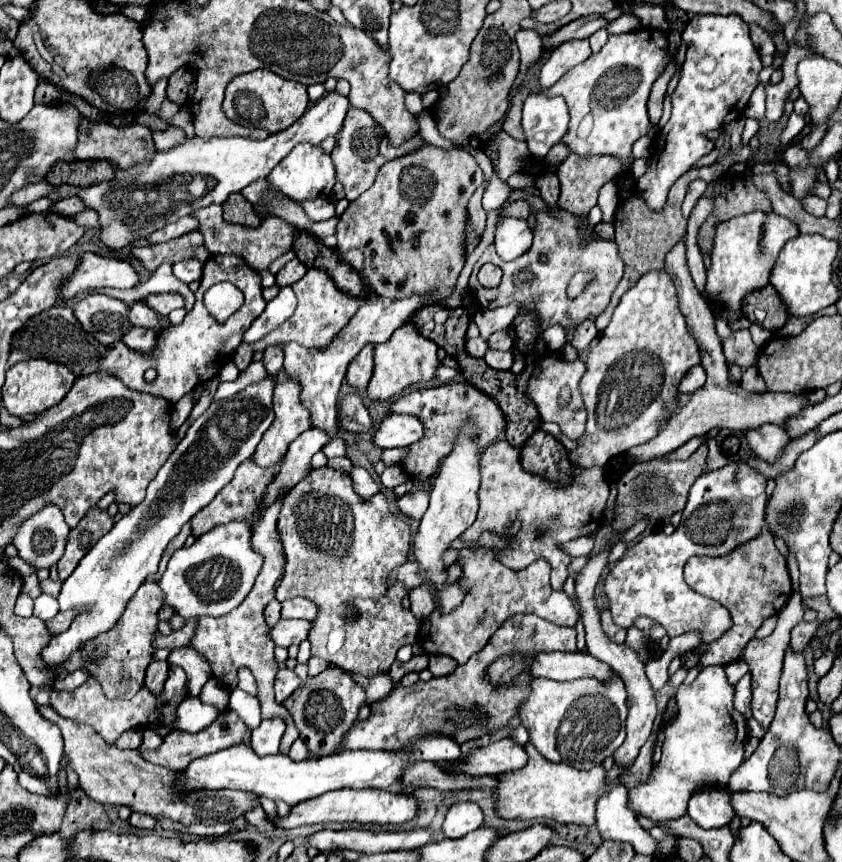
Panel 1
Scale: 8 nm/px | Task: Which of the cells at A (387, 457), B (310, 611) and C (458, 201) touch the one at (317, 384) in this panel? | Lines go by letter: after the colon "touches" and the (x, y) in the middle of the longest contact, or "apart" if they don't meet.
A: apart
B: apart
C: touches (407, 296)

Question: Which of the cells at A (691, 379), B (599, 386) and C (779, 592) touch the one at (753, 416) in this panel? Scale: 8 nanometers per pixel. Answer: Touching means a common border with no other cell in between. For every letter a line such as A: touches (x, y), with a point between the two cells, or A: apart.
A: touches (702, 384)
B: touches (683, 315)
C: apart

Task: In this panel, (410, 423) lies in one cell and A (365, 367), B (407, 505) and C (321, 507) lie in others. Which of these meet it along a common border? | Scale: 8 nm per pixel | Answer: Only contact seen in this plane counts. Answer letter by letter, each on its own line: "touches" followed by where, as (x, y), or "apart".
A: apart
B: apart
C: apart

